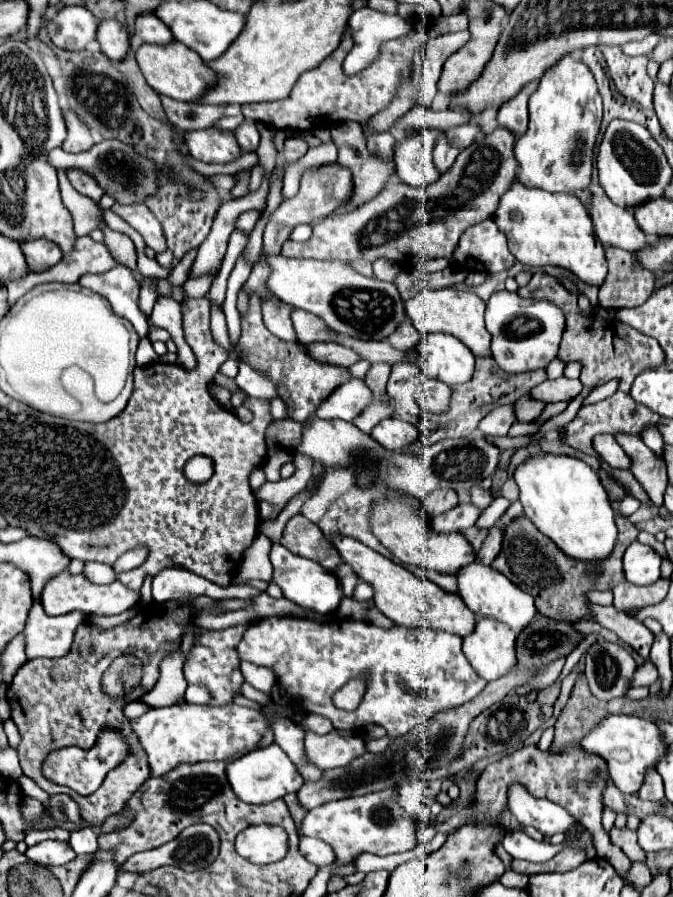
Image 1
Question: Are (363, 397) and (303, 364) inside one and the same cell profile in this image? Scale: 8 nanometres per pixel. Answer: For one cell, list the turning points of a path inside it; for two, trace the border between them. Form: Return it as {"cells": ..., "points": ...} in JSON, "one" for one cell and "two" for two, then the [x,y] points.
{"cells":"two","points":[[314,415],[316,408],[336,388],[345,384],[345,381],[350,381],[350,378],[353,377]]}

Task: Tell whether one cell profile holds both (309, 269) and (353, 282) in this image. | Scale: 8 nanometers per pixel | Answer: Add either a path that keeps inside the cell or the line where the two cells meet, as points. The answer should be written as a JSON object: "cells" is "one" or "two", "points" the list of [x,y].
{"cells":"one","points":[[331,277]]}

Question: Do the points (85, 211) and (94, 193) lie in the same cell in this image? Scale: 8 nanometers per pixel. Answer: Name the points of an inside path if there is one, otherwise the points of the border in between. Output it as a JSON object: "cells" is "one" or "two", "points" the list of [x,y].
{"cells":"two","points":[[67,171],[69,183],[72,183],[72,186],[78,192],[80,192],[80,194],[83,194],[84,196],[91,198],[96,203]]}

